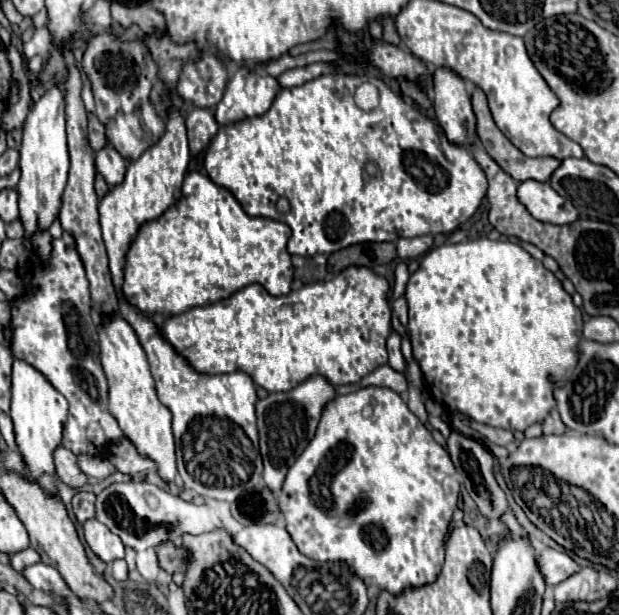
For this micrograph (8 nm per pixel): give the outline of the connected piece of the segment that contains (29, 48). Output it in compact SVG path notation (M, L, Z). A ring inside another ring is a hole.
M41 26L41 28L35 32L35 36L33 36L25 46L23 46L23 52L25 52L27 60L29 60L31 56L35 56L35 54L47 58L49 52L51 52L51 48L53 48L51 32L49 32L47 26Z

